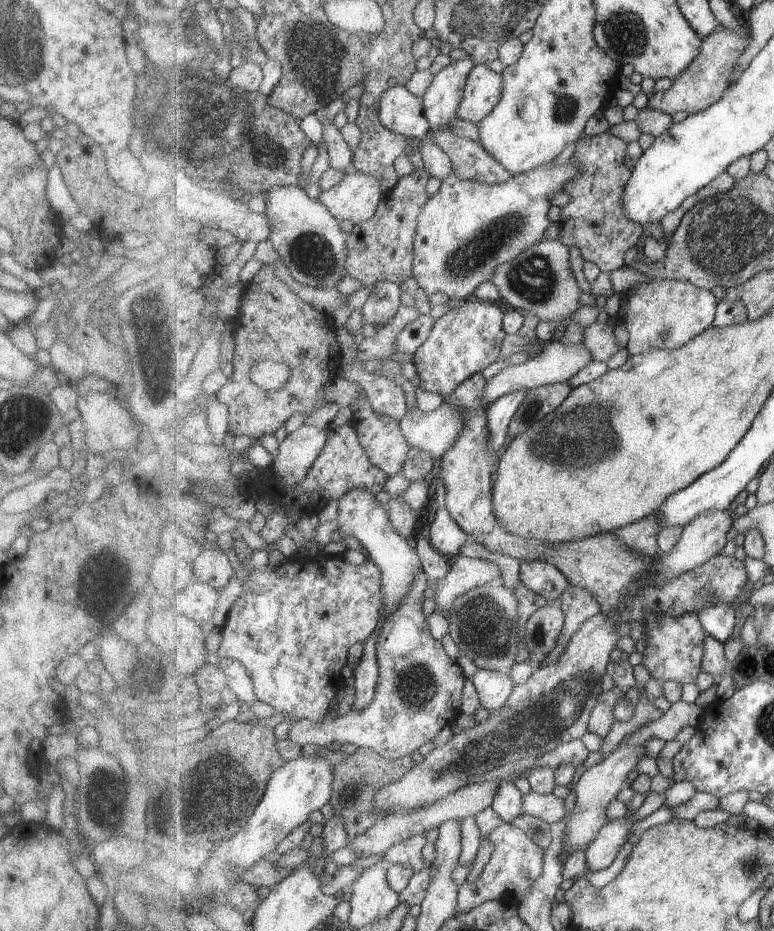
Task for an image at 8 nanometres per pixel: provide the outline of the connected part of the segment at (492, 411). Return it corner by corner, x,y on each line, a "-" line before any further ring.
515,390
503,396
489,407
489,446
493,450
501,450
507,444
509,424
521,409
521,404
527,400
527,390

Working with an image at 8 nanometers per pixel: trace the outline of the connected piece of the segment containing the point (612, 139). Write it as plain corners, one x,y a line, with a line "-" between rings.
609,133
584,136
579,140
575,146
575,152
570,158
573,166
579,166
579,176
565,184
563,190
571,196
571,200
560,208
562,218
558,240
565,246
569,246
570,249
571,246
577,246
581,250
581,256
585,261
590,261
602,272
609,272
610,274
625,267
627,250
638,244
644,236
643,232
645,232
644,226
629,220
625,210
623,210
623,192
625,192
625,186
627,186
627,182
631,180
632,176
632,168
625,164
627,145
628,143
623,138

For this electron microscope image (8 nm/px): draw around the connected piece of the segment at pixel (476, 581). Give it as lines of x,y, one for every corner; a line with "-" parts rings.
460,555
452,559
452,568
443,580
429,578
429,584
435,590
436,610
447,614
455,608
455,600
469,590
500,580
501,568
495,562

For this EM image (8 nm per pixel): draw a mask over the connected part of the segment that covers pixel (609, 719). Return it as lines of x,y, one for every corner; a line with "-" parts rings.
619,686
601,694
597,706
590,716
589,732
601,736
604,740
605,736
611,732
611,726
616,722
615,716
613,716
613,708
621,698
625,698
625,690
621,690

